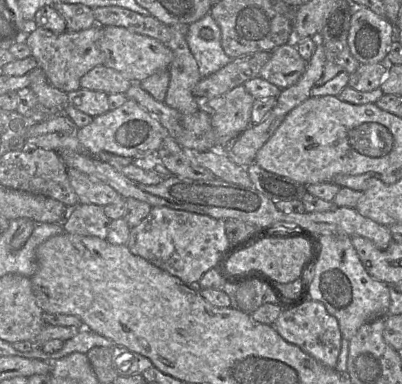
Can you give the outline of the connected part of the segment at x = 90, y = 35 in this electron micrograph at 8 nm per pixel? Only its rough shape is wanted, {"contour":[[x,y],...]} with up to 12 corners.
{"contour":[[103,27],[54,33],[25,42],[49,82],[68,93],[104,64]]}

